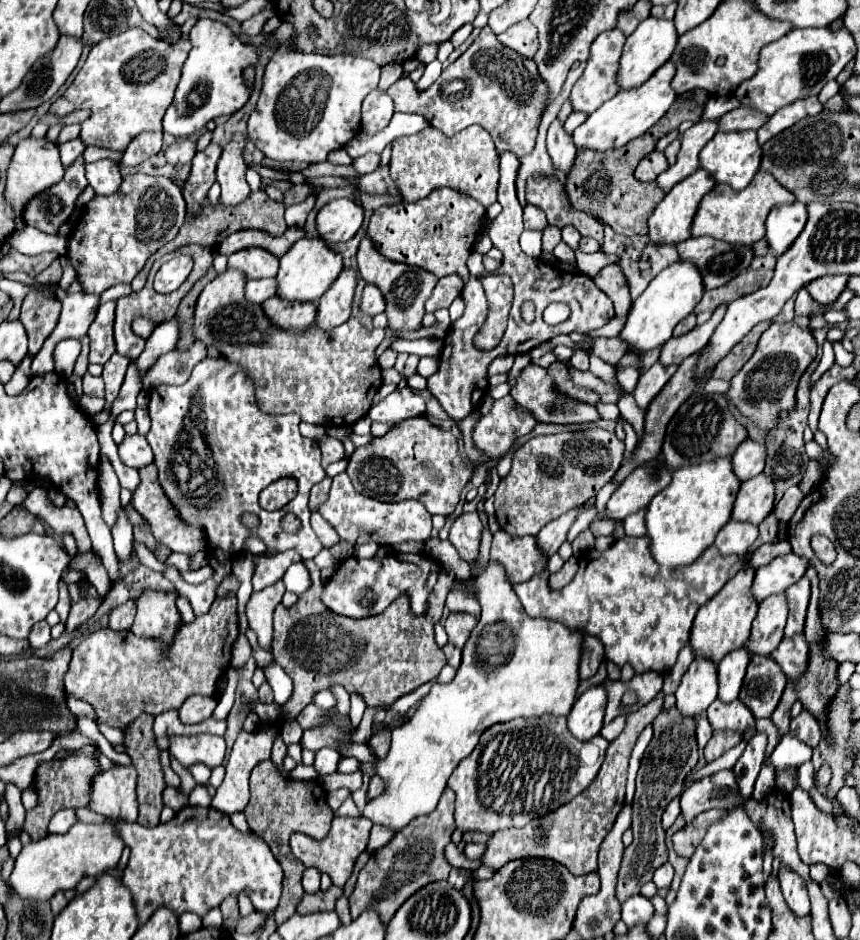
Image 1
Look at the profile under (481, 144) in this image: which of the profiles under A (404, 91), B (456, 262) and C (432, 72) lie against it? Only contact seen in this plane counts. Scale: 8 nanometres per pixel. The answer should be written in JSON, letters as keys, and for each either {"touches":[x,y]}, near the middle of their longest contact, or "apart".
{"A":{"touches":[464,129]},"B":{"touches":[453,189]},"C":"apart"}

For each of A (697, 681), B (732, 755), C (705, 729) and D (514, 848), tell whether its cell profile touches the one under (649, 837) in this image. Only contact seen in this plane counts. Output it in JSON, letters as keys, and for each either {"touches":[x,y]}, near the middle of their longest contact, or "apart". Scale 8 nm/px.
{"A":{"touches":[683,714]},"B":{"touches":[687,775]},"C":{"touches":[695,733]},"D":{"touches":[656,715]}}

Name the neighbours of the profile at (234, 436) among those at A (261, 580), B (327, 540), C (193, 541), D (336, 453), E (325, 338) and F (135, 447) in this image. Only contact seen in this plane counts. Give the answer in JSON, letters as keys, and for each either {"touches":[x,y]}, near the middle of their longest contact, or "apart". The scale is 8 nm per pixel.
{"A":{"touches":[292,549]},"B":{"touches":[314,530]},"C":{"touches":[174,507]},"D":{"touches":[320,454]},"E":{"touches":[254,390]},"F":{"touches":[150,447]}}

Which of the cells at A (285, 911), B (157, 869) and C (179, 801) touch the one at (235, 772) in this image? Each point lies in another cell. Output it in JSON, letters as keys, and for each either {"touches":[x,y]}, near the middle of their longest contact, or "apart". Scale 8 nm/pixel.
{"A":{"touches":[248,782]},"B":{"touches":[220,811]},"C":"apart"}

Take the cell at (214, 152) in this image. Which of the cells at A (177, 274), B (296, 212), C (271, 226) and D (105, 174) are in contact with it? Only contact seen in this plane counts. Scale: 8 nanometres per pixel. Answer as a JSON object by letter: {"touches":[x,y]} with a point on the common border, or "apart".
{"A":"apart","B":"apart","C":{"touches":[199,207]},"D":"apart"}

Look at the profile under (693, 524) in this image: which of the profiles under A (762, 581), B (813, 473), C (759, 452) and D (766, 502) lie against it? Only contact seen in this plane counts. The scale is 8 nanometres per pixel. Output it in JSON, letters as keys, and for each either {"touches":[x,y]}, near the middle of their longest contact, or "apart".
{"A":"apart","B":"apart","C":{"touches":[733,470]},"D":{"touches":[735,500]}}

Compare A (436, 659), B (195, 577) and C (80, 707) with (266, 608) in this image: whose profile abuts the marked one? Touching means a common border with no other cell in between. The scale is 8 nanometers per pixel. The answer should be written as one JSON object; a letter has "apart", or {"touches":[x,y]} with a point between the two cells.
{"A":{"touches":[272,627]},"B":"apart","C":"apart"}

